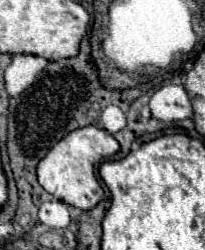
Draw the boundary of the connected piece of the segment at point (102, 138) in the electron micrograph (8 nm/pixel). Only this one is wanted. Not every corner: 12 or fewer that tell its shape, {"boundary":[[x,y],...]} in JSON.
{"boundary":[[103,128],[59,140],[37,166],[57,200],[91,210],[103,198],[95,176],[119,152]]}

